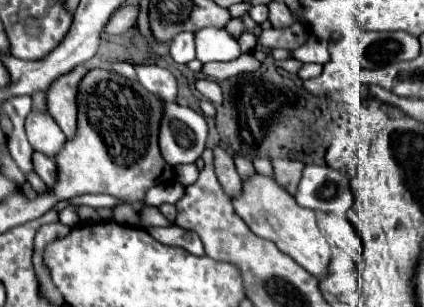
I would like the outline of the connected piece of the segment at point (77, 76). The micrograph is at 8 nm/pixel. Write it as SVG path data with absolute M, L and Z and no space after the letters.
M85 65L75 67L71 73L55 79L47 91L47 109L49 115L57 121L57 125L63 129L67 139L75 137L75 127L77 127L77 89L87 73Z

